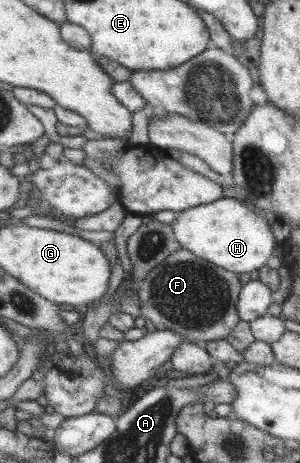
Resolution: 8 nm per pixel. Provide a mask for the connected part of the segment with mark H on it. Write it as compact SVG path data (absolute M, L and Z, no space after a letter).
M225 197L211 205L198 205L176 214L172 226L183 248L229 271L251 273L264 268L280 245L265 218L263 211L247 201L241 203Z

